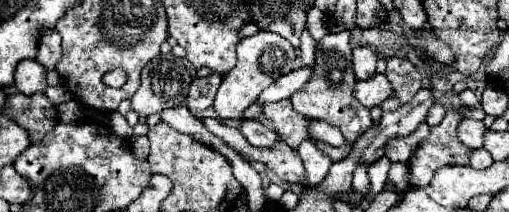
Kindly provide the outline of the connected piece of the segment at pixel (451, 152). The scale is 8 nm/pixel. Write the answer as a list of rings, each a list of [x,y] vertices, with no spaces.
[[[450,109],[440,125],[432,127],[430,137],[424,139],[410,159],[410,173],[414,185],[428,185],[434,171],[442,165],[468,165],[470,147],[456,139],[456,127],[462,115],[458,109]]]

